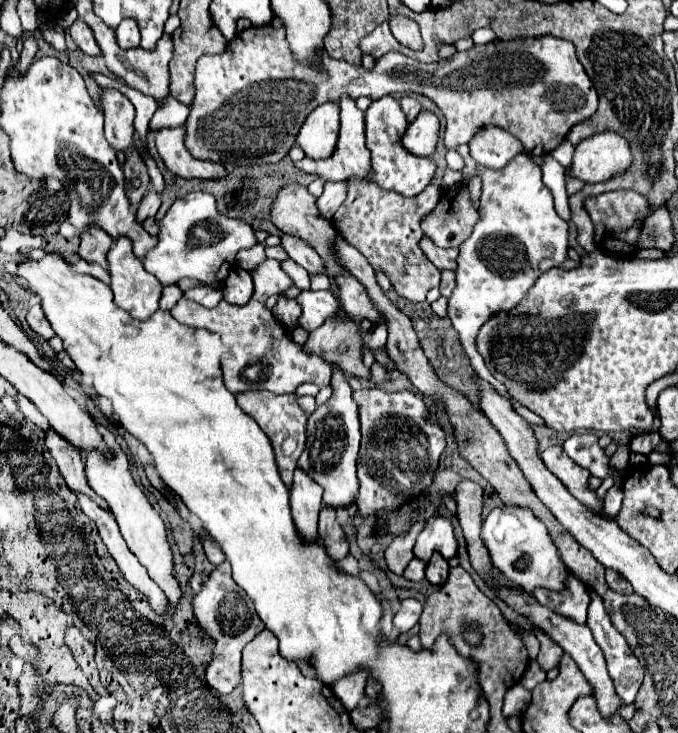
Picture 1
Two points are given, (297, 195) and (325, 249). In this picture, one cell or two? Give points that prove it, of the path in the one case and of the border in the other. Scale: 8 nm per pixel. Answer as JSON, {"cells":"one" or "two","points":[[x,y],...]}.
{"cells":"one","points":[[302,222]]}

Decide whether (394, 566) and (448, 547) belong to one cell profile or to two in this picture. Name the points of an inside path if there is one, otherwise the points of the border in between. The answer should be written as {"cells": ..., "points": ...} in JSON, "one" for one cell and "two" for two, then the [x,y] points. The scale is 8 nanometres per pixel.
{"cells":"two","points":[[414,557],[413,548],[416,544],[417,536],[423,531],[423,528],[426,526],[426,521]]}

